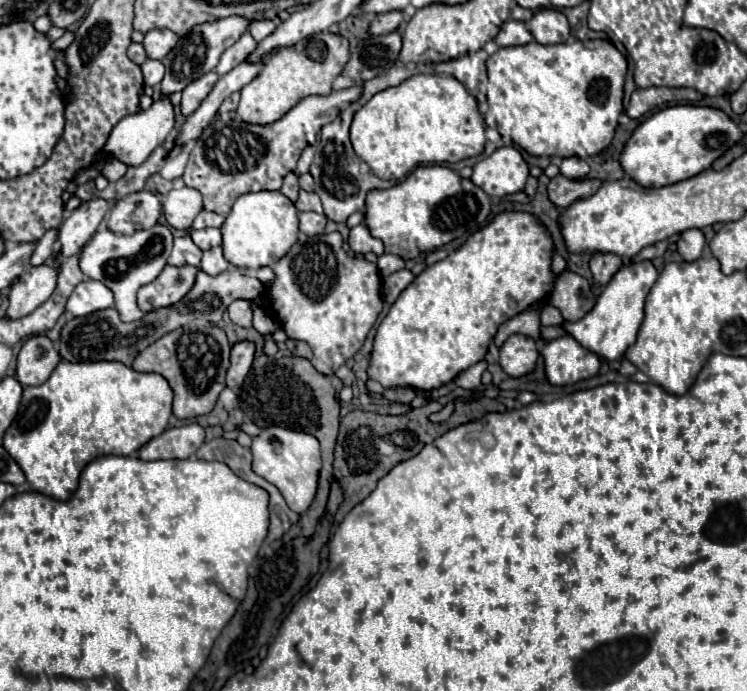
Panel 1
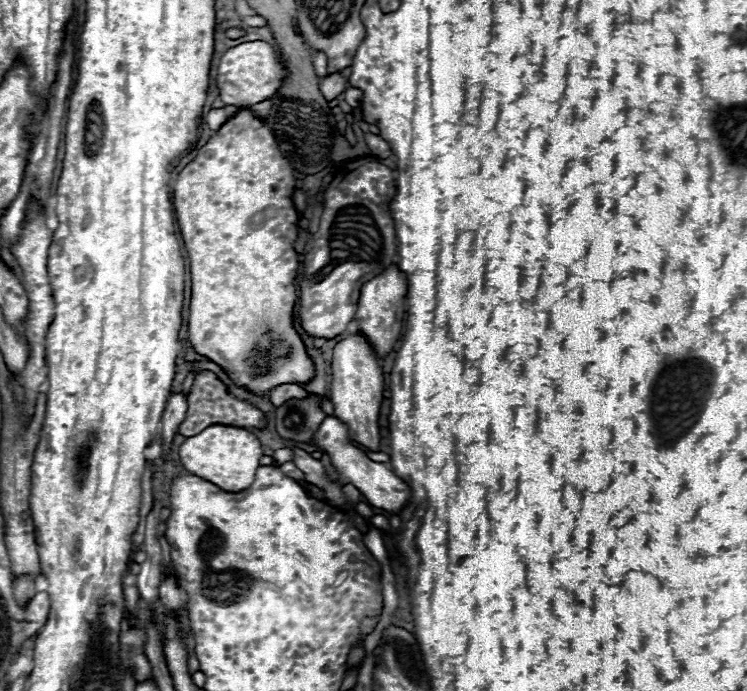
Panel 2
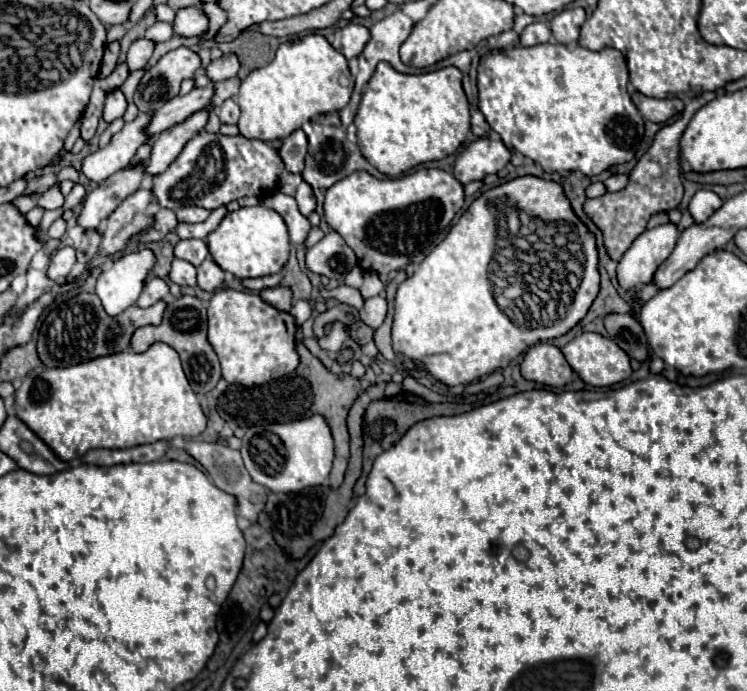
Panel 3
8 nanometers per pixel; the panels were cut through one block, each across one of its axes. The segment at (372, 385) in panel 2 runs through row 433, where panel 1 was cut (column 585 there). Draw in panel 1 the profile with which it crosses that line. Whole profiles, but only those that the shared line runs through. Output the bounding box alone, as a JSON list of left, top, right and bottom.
[542,334,600,386]

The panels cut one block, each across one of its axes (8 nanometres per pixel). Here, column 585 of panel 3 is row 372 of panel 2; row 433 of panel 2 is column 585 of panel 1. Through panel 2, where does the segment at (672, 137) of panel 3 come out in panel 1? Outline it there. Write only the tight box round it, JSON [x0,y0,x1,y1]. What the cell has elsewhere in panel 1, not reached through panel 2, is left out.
[548,174,602,208]

